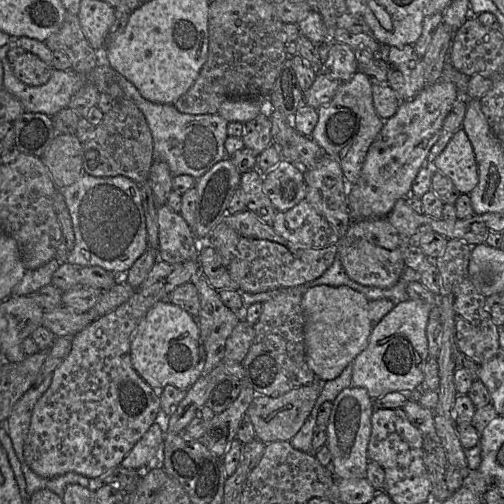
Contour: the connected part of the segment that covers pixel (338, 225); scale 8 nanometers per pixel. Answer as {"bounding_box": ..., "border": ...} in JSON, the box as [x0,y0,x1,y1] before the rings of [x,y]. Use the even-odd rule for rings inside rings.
{"bounding_box":[304,155,352,238],"border":[[[324,155],[315,164],[314,168],[307,170],[304,173],[304,178],[306,183],[305,199],[319,213],[319,215],[327,220],[337,236],[339,238],[343,237],[352,222],[347,204],[349,188],[351,188],[352,184],[344,179],[343,172],[338,161],[330,155]],[[329,177],[336,181],[335,185],[331,188],[327,187],[324,183],[324,180]]]}

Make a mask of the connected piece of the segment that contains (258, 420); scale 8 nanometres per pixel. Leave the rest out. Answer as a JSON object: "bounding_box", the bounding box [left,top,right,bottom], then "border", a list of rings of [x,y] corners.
{"bounding_box":[246,379,323,444],"border":[[[316,379],[310,385],[291,388],[288,392],[278,397],[255,395],[246,414],[253,424],[256,439],[264,444],[276,441],[290,441],[309,417],[321,392],[323,383]]]}

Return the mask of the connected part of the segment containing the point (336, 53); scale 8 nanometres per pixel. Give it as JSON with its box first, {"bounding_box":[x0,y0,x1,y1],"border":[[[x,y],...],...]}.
{"bounding_box":[321,42,358,82],"border":[[[331,42],[321,74],[340,82],[349,80],[358,71],[354,50],[346,44]]]}

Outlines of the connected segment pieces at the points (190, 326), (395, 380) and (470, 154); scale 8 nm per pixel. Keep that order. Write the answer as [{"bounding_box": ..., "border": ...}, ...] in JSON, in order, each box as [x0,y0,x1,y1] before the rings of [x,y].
[{"bounding_box":[132,300,204,392],"border":[[[168,300],[158,301],[147,311],[132,337],[132,366],[156,392],[167,385],[188,390],[201,377],[204,367],[199,359],[199,338],[199,326],[187,311]]]},{"bounding_box":[351,299,431,400],"border":[[[408,299],[396,304],[380,322],[374,324],[368,347],[353,361],[351,386],[365,388],[373,400],[390,392],[412,392],[420,389],[424,380],[424,367],[429,358],[426,328],[431,308],[428,303]]]},{"bounding_box":[432,128,479,195],"border":[[[462,128],[436,157],[432,167],[449,177],[461,194],[469,195],[478,185],[479,171],[474,150]]]}]

